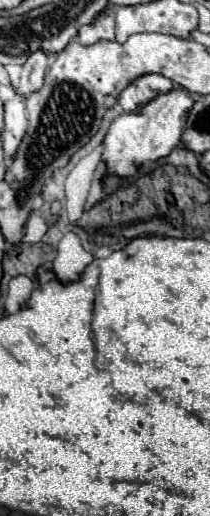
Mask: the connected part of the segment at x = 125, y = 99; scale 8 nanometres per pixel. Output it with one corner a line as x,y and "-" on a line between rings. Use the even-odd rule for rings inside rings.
143,74
139,78
135,78
117,98
119,106
125,112
135,112
137,104
143,104
147,100
151,100
153,96
157,96
159,92
167,92
175,88
171,80
167,80
161,74

